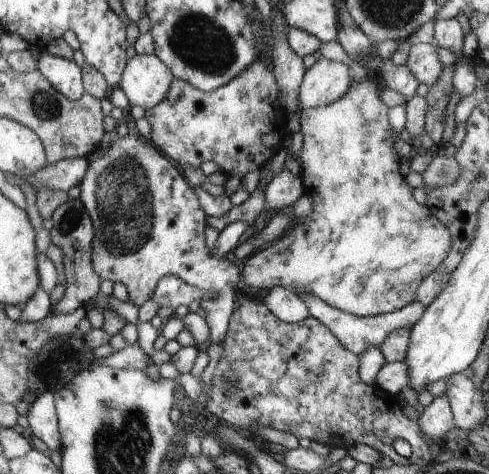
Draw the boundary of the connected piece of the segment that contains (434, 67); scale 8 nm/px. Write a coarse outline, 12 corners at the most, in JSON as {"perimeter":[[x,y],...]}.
{"perimeter":[[410,45],[405,65],[432,87],[444,69],[436,47]]}

